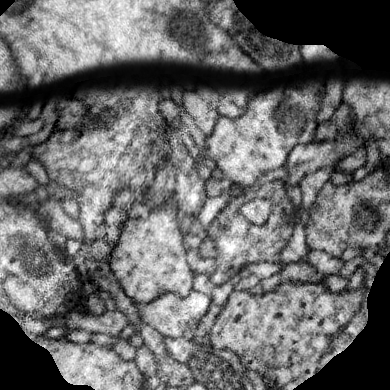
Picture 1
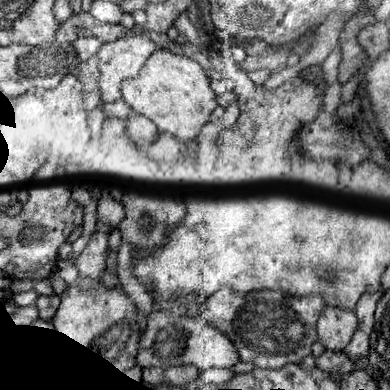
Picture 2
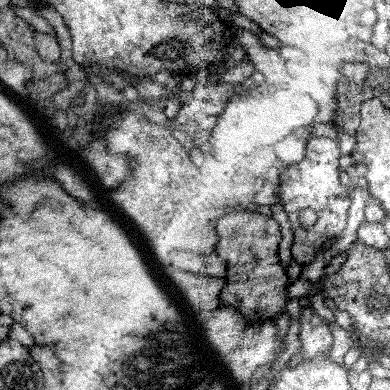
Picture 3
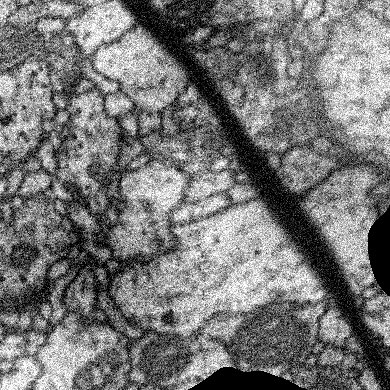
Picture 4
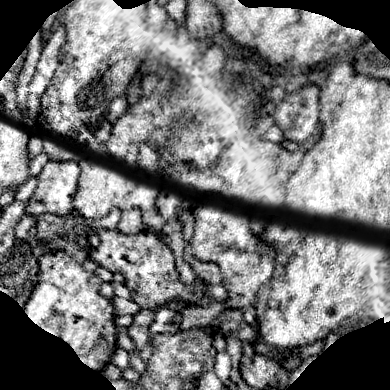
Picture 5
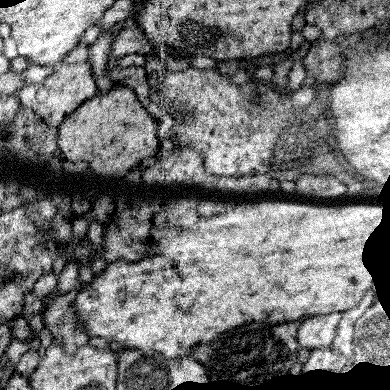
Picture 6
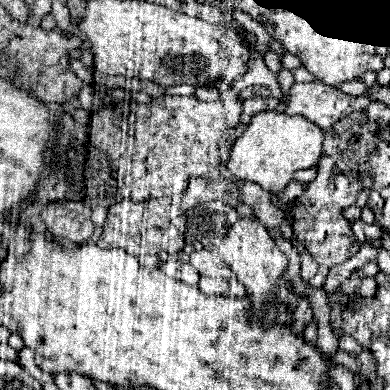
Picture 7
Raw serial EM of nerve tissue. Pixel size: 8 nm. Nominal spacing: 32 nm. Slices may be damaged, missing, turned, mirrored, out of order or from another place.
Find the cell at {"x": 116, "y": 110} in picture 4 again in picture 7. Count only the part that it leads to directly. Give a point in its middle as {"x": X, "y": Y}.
{"x": 291, "y": 192}

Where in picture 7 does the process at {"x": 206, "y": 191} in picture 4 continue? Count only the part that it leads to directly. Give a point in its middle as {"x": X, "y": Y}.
{"x": 208, "y": 263}

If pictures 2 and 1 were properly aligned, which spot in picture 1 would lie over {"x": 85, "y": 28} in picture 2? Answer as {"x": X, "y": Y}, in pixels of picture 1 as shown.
{"x": 171, "y": 365}

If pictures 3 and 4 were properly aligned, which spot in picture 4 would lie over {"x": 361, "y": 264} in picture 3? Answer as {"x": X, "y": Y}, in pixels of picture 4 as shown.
{"x": 42, "y": 213}

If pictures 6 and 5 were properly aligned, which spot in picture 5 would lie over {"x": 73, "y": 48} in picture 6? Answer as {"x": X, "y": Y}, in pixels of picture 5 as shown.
{"x": 32, "y": 160}

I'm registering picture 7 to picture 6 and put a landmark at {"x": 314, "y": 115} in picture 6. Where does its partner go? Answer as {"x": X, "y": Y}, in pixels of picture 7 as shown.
{"x": 70, "y": 136}

